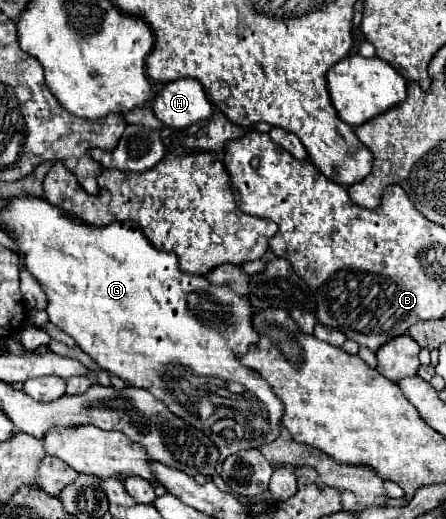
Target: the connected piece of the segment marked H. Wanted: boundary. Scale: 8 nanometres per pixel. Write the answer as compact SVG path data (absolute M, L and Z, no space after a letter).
M176 79L162 85L152 99L152 111L162 123L176 129L192 123L204 125L214 113L196 79Z

